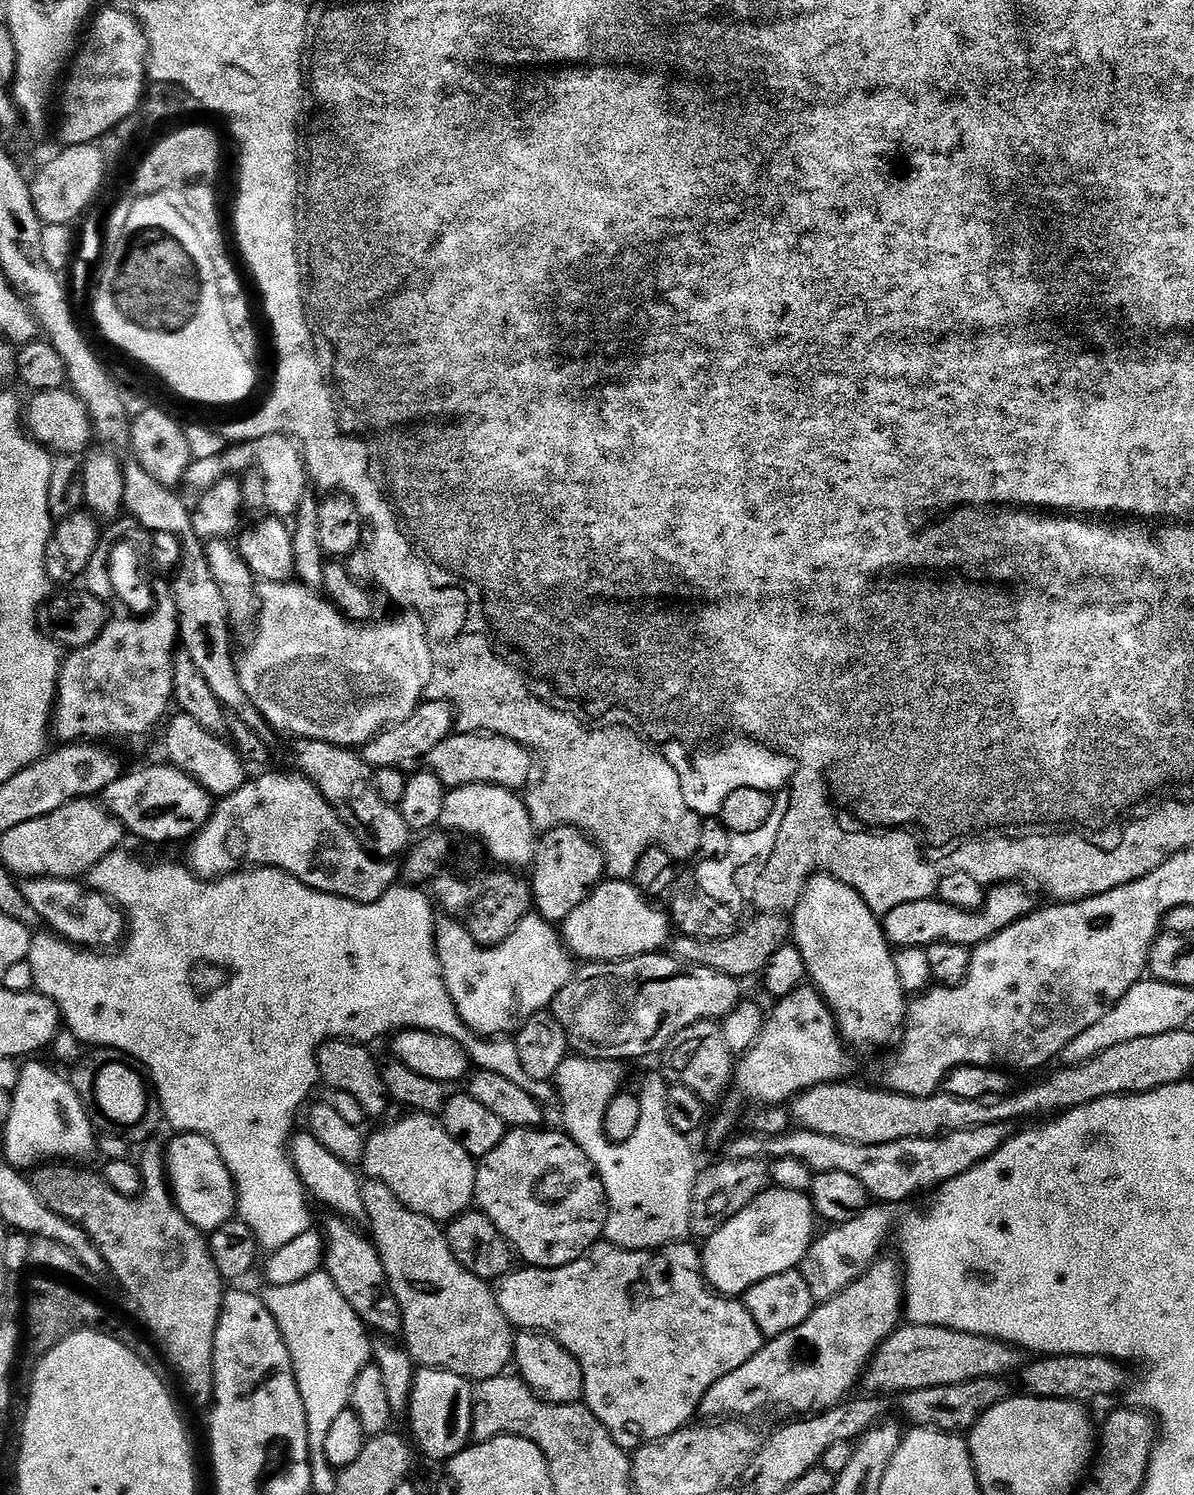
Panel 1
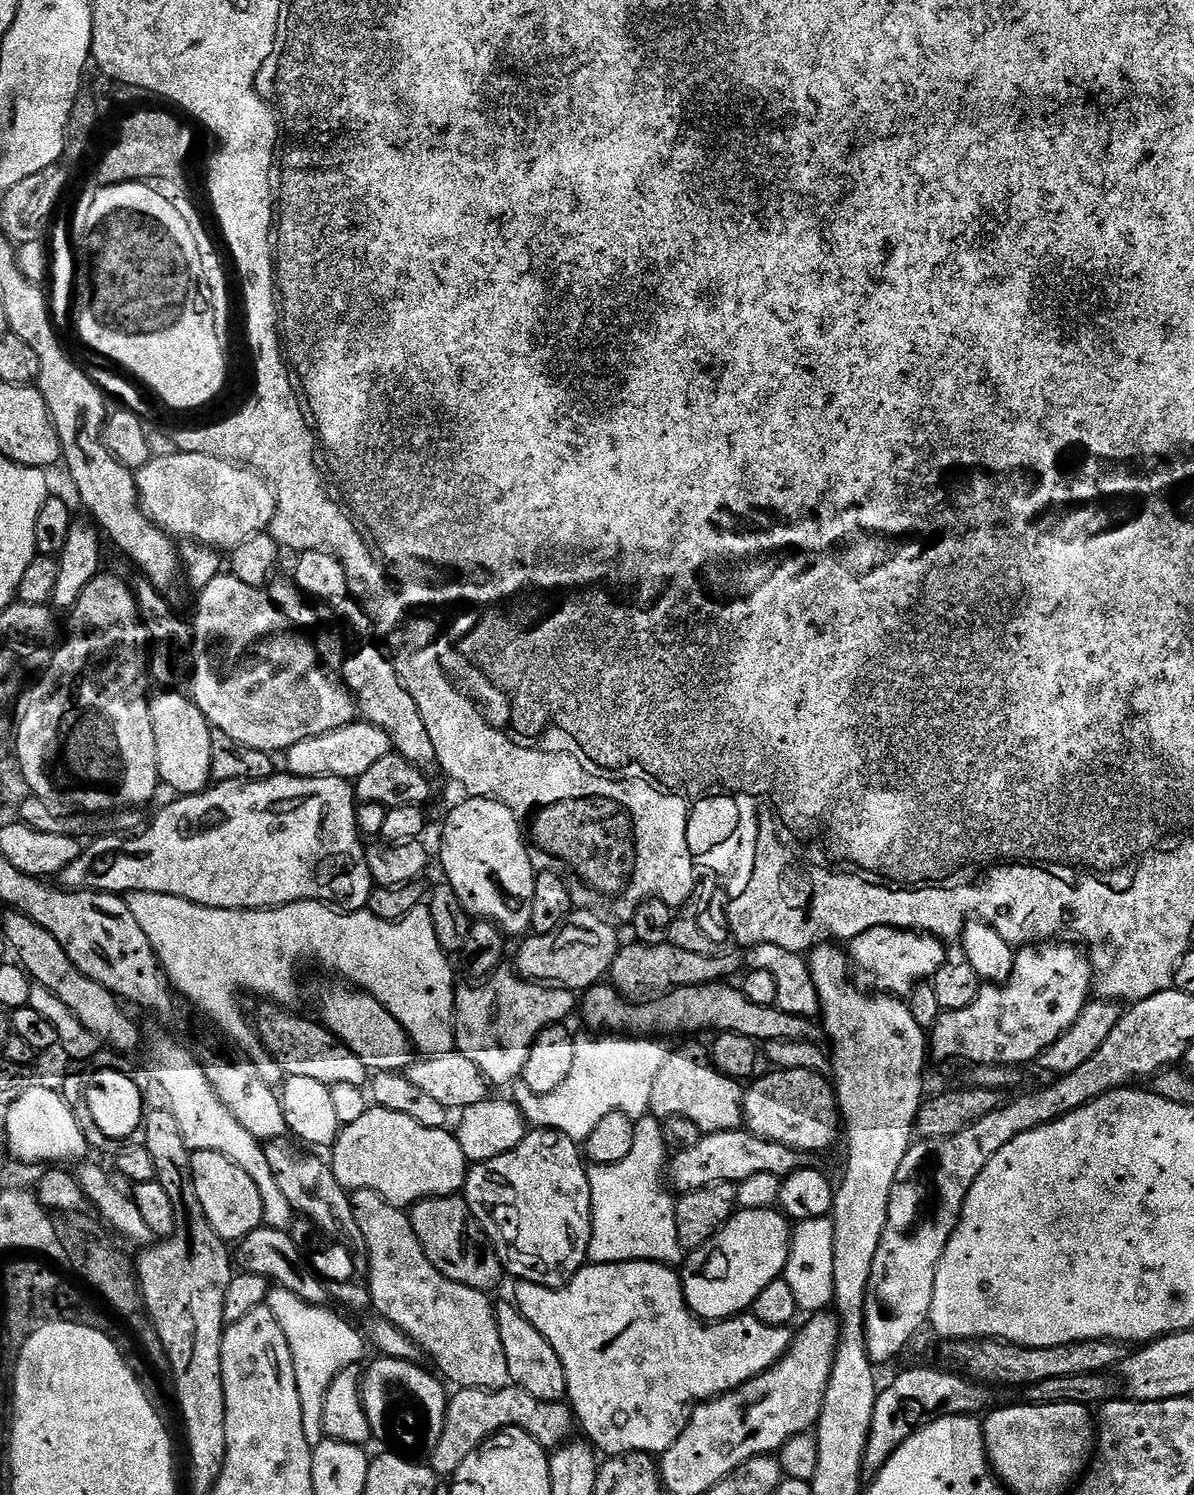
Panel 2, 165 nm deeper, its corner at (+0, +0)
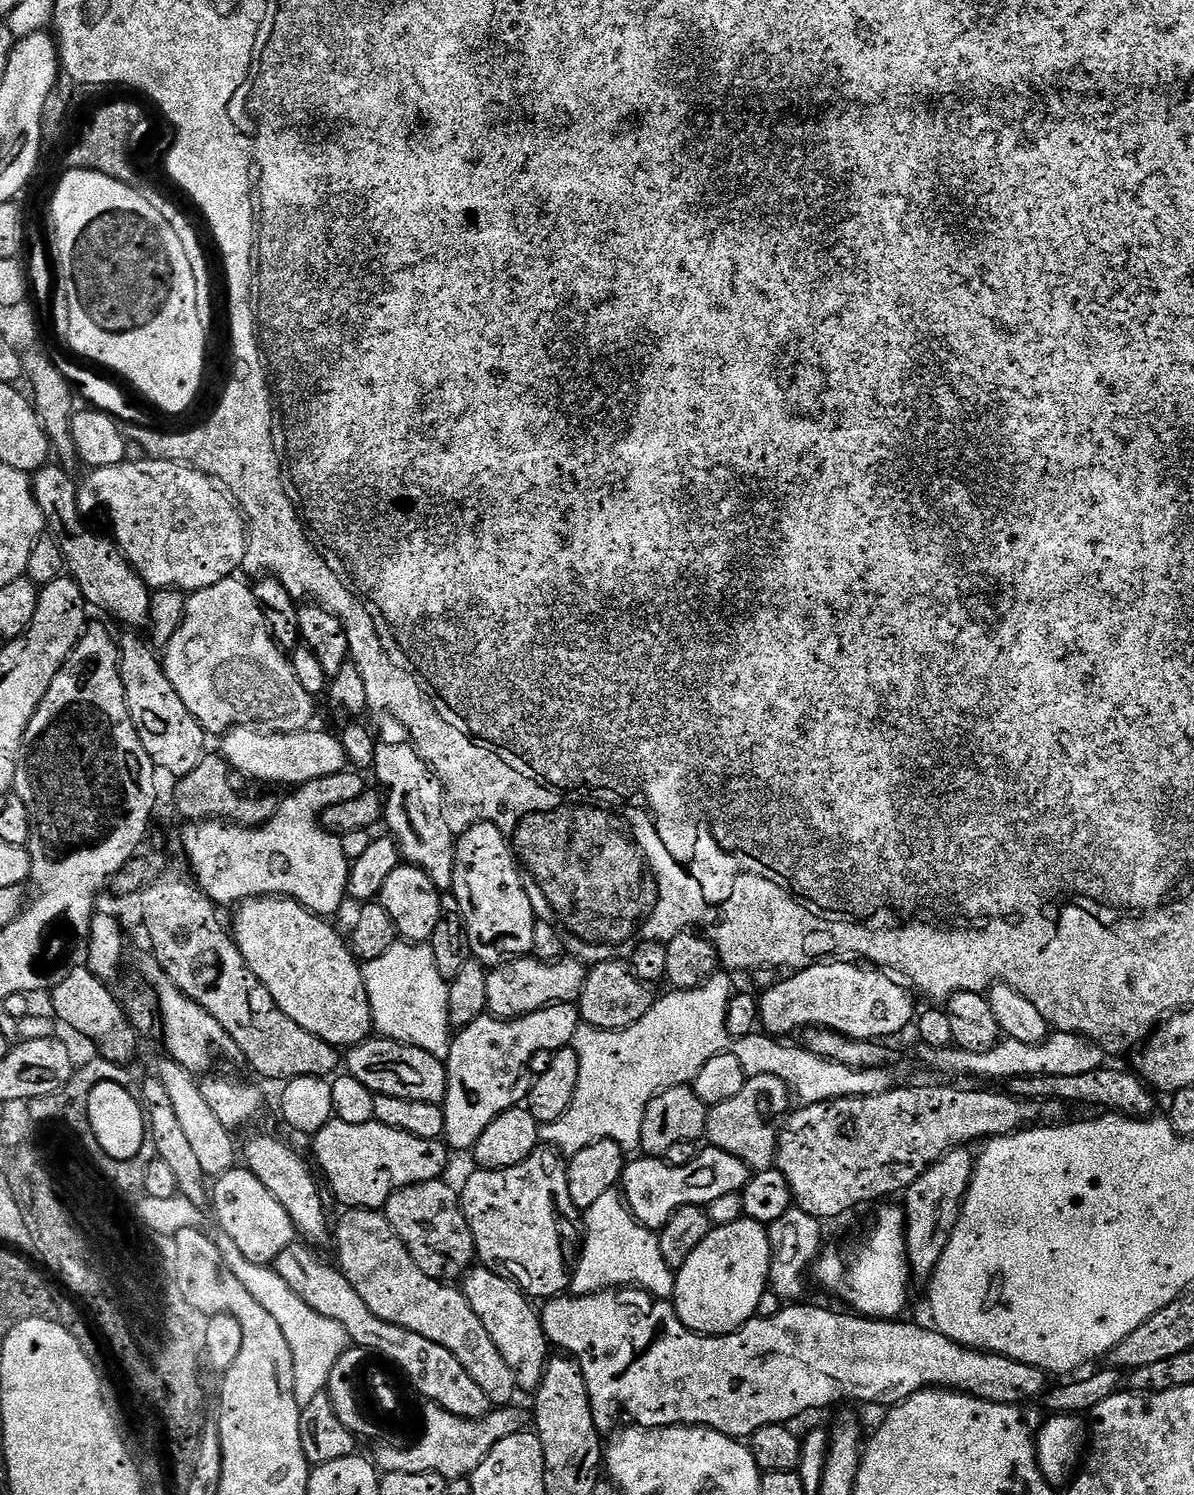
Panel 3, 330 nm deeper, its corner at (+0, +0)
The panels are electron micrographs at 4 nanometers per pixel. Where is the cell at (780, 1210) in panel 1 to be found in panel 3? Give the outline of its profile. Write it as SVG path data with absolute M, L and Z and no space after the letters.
M741 1218L738 1222L713 1227L706 1242L676 1272L674 1303L678 1318L702 1336L738 1332L746 1321L756 1316L762 1294L769 1291L771 1261L772 1247L765 1225Z

